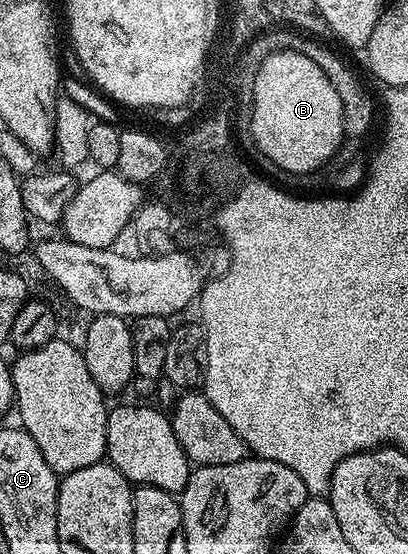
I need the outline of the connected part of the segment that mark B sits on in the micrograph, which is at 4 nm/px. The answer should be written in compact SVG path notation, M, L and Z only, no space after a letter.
M291 49L274 52L264 59L256 75L254 110L248 118L248 125L259 151L267 157L270 165L301 175L318 173L327 162L333 161L336 152L343 148L346 136L344 107L340 95L336 95L336 87L332 87L328 75L324 75L308 55L300 55Z

